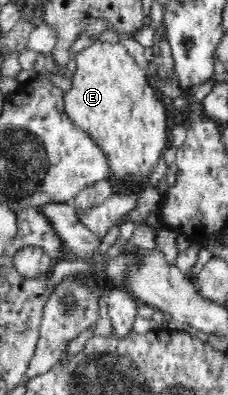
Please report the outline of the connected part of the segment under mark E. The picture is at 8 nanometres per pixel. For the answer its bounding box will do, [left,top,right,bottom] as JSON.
[63,38,168,188]

